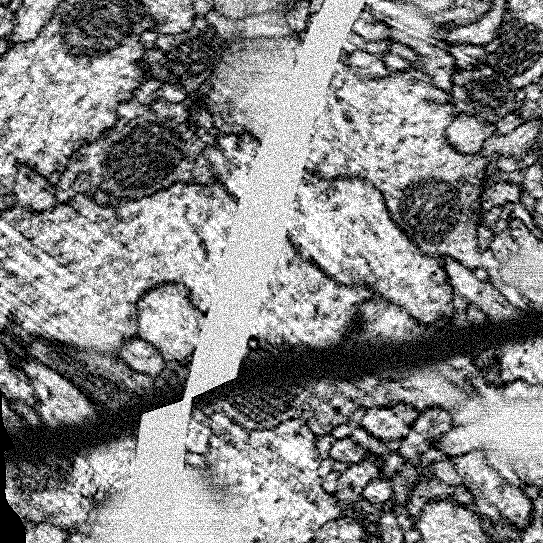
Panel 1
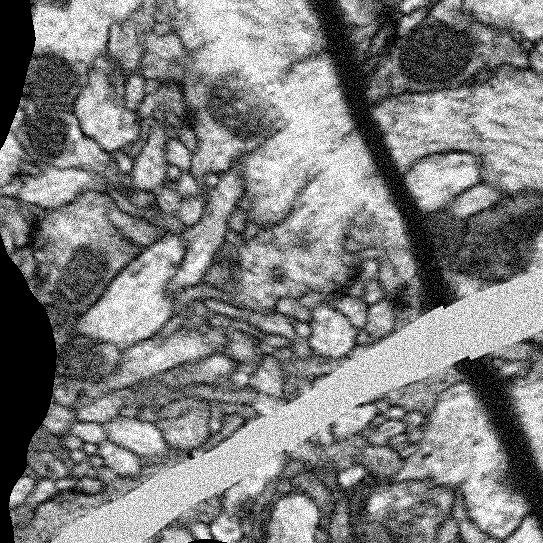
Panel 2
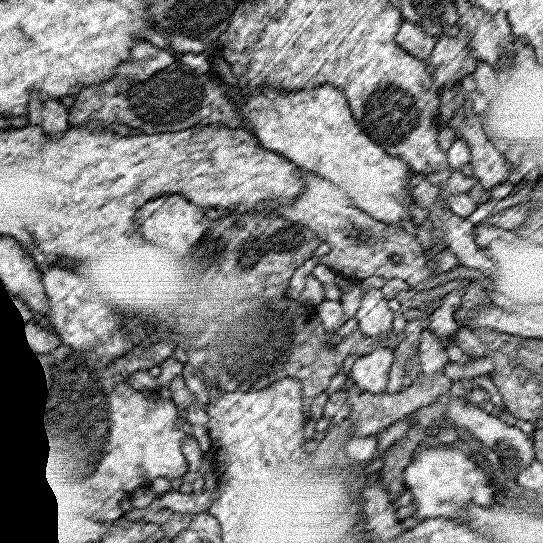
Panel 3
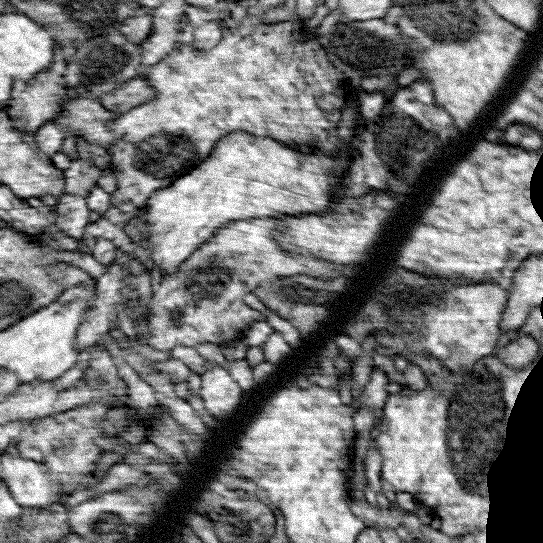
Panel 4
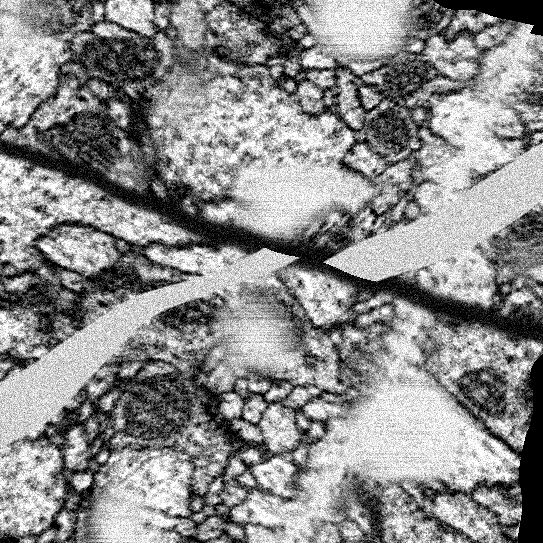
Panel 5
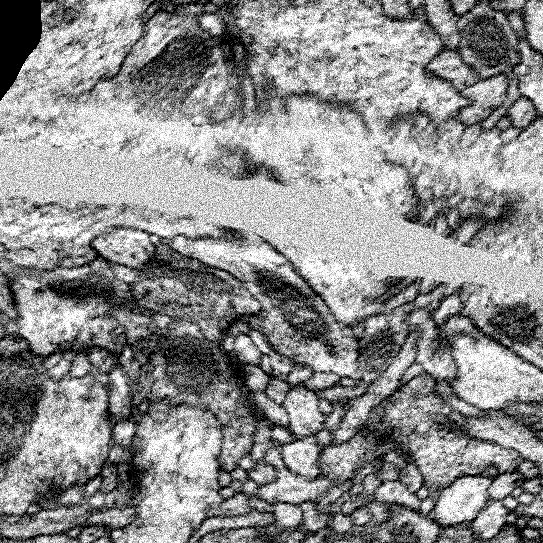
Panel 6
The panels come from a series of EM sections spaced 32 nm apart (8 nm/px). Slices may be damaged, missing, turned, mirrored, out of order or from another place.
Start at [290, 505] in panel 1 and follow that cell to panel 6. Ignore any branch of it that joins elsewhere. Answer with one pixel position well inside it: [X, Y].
[174, 456]

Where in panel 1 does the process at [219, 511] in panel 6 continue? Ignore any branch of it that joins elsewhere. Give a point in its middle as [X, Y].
[354, 477]

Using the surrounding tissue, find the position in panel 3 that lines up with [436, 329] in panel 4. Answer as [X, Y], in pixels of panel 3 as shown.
[113, 328]

